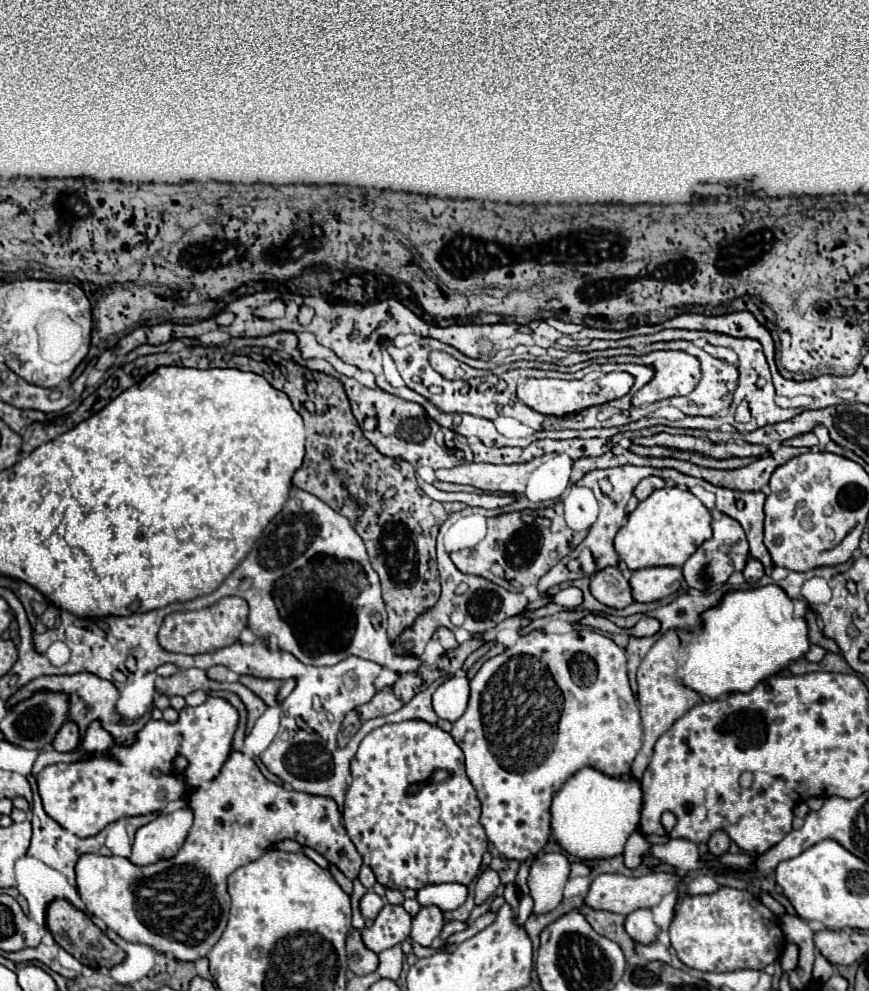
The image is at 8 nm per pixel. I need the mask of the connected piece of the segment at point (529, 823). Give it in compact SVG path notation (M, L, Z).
M532 631L528 635L522 635L518 639L518 643L510 649L506 649L502 655L488 659L482 669L476 673L476 677L470 681L470 701L468 701L468 709L466 713L454 723L452 729L452 737L454 741L460 745L460 749L464 751L466 757L466 773L470 783L474 785L478 799L482 803L482 817L480 823L486 829L488 839L494 843L494 847L506 857L506 859L518 859L518 861L526 861L534 855L538 855L540 851L544 851L544 847L550 841L550 801L554 797L554 793L562 787L562 783L580 767L594 767L600 769L602 773L610 775L610 777L626 777L630 773L632 761L636 757L636 753L642 747L642 721L640 721L640 713L638 713L638 701L630 689L628 683L628 675L626 675L626 651L620 649L610 637L600 635L596 631L570 631L564 635L552 635L552 633L542 633L542 631Z

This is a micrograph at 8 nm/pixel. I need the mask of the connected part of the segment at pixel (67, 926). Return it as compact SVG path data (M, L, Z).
M56 899L54 903L50 903L48 911L46 911L46 925L52 933L52 937L56 939L56 943L66 949L72 957L76 957L80 963L84 965L90 965L94 969L98 967L106 967L106 969L112 969L116 965L120 965L126 957L126 953L116 945L112 943L90 919L86 913L74 909L68 901L64 899Z

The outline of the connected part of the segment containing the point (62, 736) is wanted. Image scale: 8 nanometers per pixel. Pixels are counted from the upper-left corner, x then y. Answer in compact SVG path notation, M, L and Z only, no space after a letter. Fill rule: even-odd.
M66 721L66 723L62 725L62 729L58 731L58 735L56 735L56 739L54 739L52 745L54 745L54 749L60 751L60 753L78 749L78 745L80 745L80 739L78 739L78 727L74 727L74 723Z

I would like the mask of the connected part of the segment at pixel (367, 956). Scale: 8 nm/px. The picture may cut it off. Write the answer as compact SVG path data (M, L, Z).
M352 929L348 933L346 953L348 953L348 967L352 973L368 975L368 973L374 973L378 969L378 963L380 963L378 955L362 943L360 929Z

